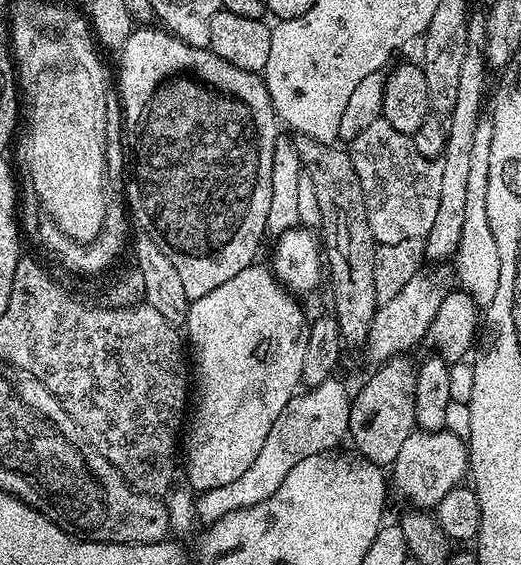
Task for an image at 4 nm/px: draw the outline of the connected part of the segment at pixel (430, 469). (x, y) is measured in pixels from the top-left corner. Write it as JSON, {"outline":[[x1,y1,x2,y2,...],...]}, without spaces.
{"outline":[[414,429,407,437,407,441,403,441,403,446,399,449,399,457,395,457,395,461,391,465,391,483,397,486,397,491,406,499,407,502,413,503,417,509,433,509,439,501,443,501,443,497,447,493,451,493,451,489,462,486,463,480,466,478,469,469,469,452,467,443,460,435,453,435,450,431,422,431]]}

